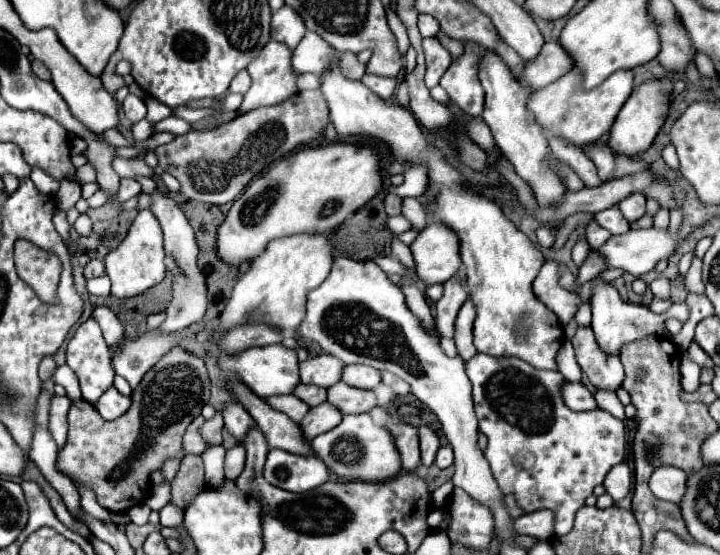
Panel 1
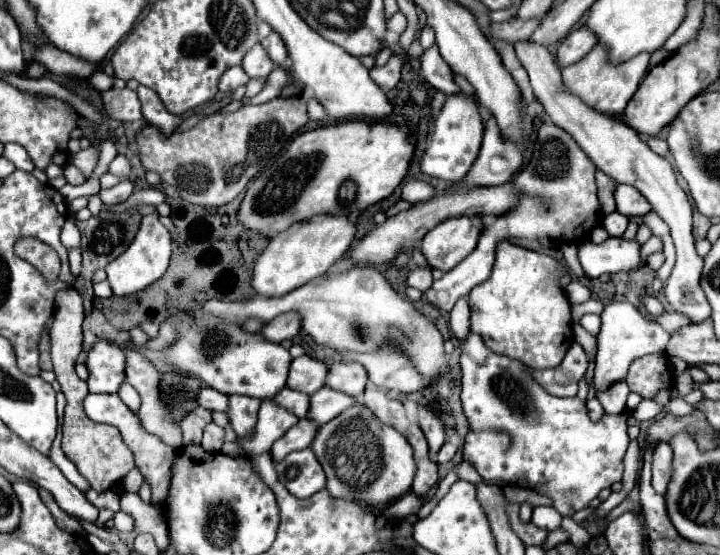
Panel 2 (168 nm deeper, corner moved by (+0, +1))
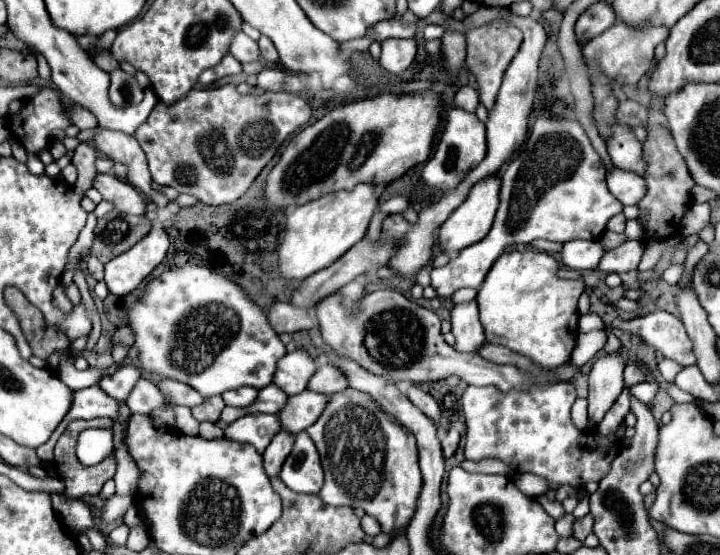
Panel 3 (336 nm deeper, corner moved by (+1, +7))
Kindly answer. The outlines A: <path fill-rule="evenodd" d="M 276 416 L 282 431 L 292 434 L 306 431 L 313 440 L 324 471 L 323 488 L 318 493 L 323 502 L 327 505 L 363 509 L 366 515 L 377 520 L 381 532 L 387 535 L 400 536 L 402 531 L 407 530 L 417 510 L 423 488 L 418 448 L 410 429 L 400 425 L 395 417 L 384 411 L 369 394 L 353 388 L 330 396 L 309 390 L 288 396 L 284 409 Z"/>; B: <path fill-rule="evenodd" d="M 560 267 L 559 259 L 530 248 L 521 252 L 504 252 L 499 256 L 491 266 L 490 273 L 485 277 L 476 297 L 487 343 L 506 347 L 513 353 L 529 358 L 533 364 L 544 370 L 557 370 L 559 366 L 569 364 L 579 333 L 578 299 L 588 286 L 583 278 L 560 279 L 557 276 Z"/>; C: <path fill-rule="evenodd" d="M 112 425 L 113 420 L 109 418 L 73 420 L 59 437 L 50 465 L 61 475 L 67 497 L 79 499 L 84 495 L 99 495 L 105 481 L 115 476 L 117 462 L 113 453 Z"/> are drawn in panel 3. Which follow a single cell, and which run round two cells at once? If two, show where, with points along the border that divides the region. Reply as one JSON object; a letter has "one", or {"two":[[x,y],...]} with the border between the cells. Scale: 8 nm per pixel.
{"A":{"two":[[329,396],[325,402],[324,409],[306,430]]},"B":"one","C":{"two":[[111,428],[85,429],[76,438],[75,453],[86,465],[98,463],[113,455]]}}

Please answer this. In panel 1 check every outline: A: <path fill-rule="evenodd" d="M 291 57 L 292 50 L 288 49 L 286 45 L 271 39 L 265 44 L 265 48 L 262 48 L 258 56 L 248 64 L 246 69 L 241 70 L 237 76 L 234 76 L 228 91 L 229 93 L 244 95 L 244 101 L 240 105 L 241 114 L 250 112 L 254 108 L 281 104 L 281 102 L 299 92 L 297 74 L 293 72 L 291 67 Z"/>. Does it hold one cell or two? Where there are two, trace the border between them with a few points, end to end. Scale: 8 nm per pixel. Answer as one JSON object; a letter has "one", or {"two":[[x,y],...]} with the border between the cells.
{"A":{"two":[[244,69],[250,78],[249,88],[244,95]]}}

